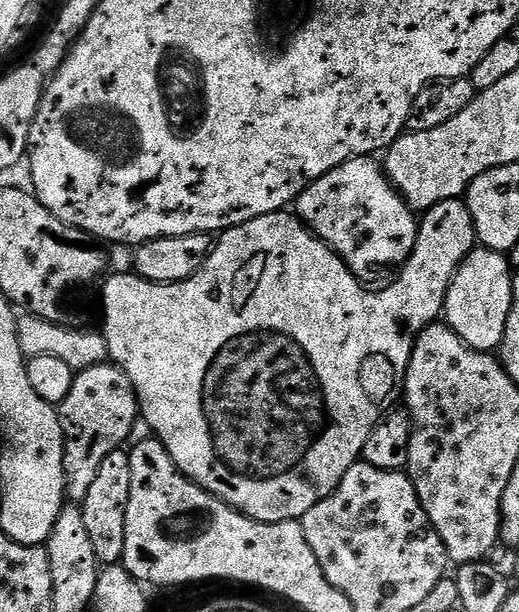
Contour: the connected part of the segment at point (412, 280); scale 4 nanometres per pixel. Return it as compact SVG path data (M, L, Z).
M465 200L440 203L421 214L416 247L406 264L401 266L397 274L399 277L387 289L378 289L373 293L370 290L373 288L359 281L337 253L329 249L293 212L279 211L260 215L260 219L252 219L248 223L240 223L225 230L213 242L205 265L201 265L197 273L183 281L162 285L133 272L107 276L101 282L100 290L102 289L102 309L106 312L104 336L110 352L109 360L128 375L138 397L141 416L154 432L151 434L164 443L168 455L185 477L189 477L201 489L206 489L212 496L219 497L253 521L297 521L308 511L312 511L316 503L330 496L334 488L342 482L346 472L359 464L364 443L368 443L372 431L382 420L384 410L395 404L394 396L397 393L399 396L403 392L416 339L443 316L448 287L462 260L475 248L474 224Z

